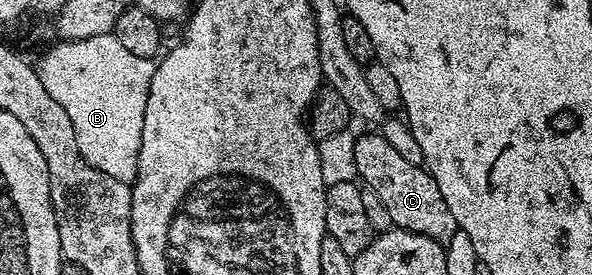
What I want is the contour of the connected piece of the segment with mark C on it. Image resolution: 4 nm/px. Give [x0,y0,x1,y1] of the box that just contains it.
[355,131,458,243]

